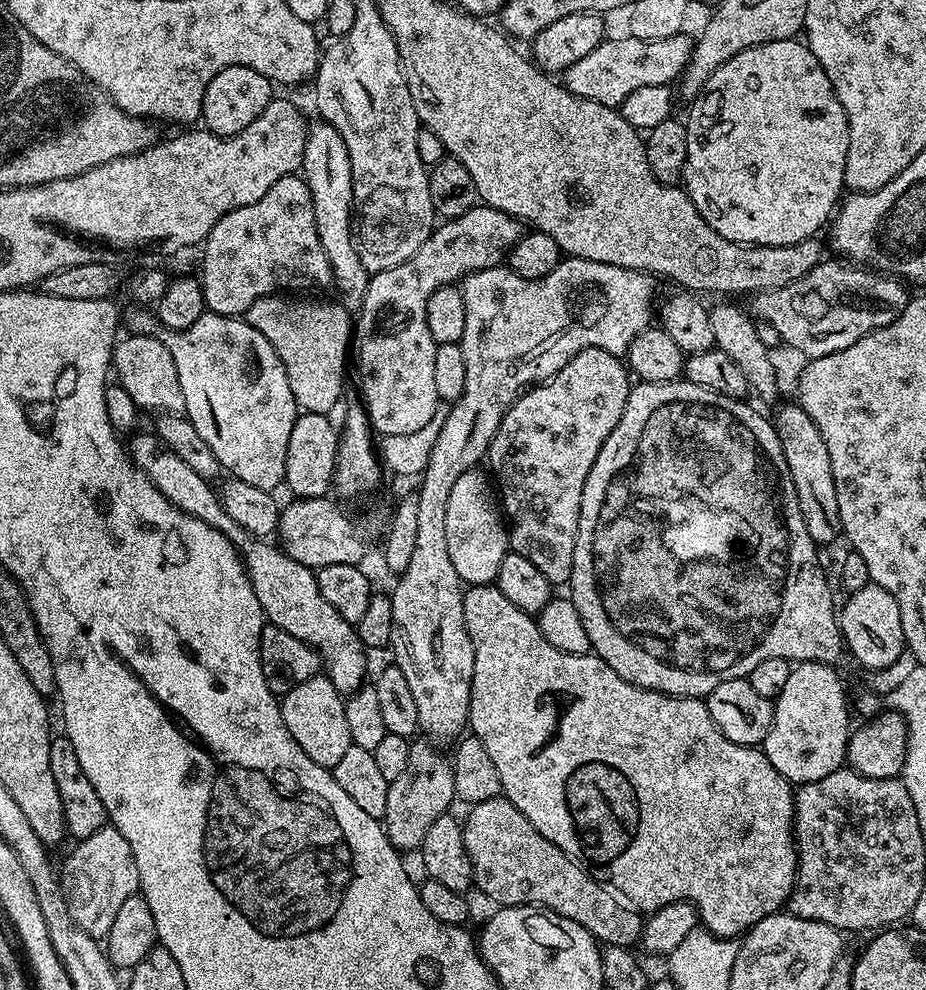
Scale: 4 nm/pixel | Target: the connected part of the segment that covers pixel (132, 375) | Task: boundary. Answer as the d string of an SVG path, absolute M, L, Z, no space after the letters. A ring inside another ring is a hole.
M125 335L112 349L112 368L118 383L124 387L126 394L134 398L134 402L145 413L180 414L184 412L182 386L178 382L178 366L174 366L174 358L170 358L170 350L162 342L152 336Z

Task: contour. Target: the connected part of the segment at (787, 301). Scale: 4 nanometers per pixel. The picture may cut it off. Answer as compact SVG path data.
M840 258L828 259L821 259L820 264L814 266L814 270L810 270L810 274L798 278L798 282L790 282L790 286L782 286L769 292L758 292L751 297L751 315L757 321L770 323L778 330L785 345L800 350L807 358L813 360L829 356L838 350L846 350L846 346L854 346L858 338L894 322L894 318L902 314L910 299L910 292L907 292L909 289L895 276L881 274Z

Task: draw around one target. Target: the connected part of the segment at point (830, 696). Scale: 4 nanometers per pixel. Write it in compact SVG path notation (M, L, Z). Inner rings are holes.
M813 660L797 663L782 694L778 694L774 701L772 725L764 739L762 751L766 758L770 758L770 766L774 766L774 770L778 770L778 774L785 776L793 786L818 782L818 778L826 778L826 774L834 774L845 767L850 735L850 700L844 697L844 684L836 670L831 664L819 664Z

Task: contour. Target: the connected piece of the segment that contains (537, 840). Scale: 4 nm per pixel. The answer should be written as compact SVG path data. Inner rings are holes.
M503 795L473 804L467 811L468 817L463 817L462 823L466 854L472 863L472 879L475 887L480 887L493 900L493 905L544 908L562 918L570 918L570 922L578 922L578 926L586 929L601 945L613 944L627 948L639 941L641 913L635 907L621 903L599 880L593 880L581 864L576 864L565 852L558 850L554 842L542 838L542 834L530 826L526 814L519 812Z

